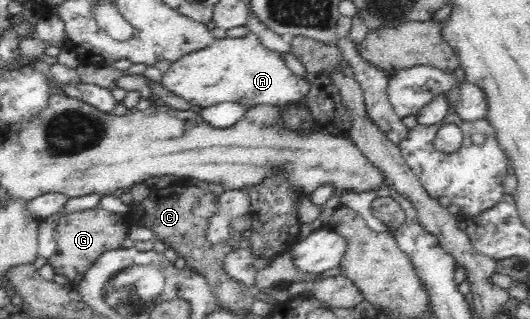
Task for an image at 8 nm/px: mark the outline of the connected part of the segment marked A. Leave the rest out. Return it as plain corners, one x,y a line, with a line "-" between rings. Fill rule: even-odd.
247,31
241,38
215,39
203,50
185,54
177,62
172,62
169,69
162,74
161,86
167,91
185,98
191,105
202,108
221,104
221,102
235,102
247,108
260,104
280,108
290,102
302,100
311,89
311,84
307,80
299,78
287,67
281,54
281,52
265,47
252,31

